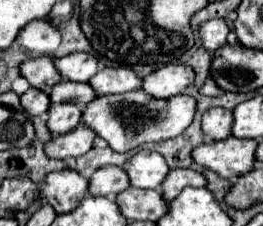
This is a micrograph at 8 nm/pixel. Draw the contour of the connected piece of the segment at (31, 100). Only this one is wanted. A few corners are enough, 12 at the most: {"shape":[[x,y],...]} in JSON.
{"shape":[[39,89],[21,95],[21,107],[29,115],[41,115],[49,107],[49,97]]}

